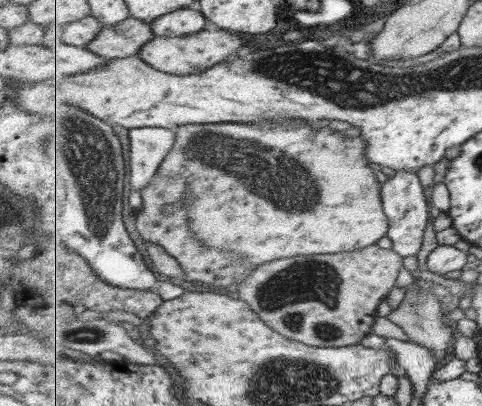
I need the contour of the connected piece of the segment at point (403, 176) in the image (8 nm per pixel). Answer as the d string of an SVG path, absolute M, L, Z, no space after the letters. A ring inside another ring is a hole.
M392 170L387 171L388 179L381 184L381 196L384 198L384 211L387 213L390 222L388 238L392 241L392 248L401 256L419 254L423 242L425 242L425 228L431 217L429 204L423 184L415 171Z

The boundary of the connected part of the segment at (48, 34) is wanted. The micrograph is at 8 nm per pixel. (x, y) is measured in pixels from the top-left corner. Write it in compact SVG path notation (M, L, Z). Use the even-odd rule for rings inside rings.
M92 14L64 25L44 25L40 45L71 45L86 47L101 33L102 22Z

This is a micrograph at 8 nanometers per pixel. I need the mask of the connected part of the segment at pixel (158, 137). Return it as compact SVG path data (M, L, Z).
M161 126L132 128L130 138L129 166L131 190L143 192L151 183L159 168L175 145L176 131Z

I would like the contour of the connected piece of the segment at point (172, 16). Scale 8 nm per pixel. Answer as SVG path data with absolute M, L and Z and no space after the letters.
M198 7L181 8L169 12L153 21L153 32L156 36L185 36L211 27Z

